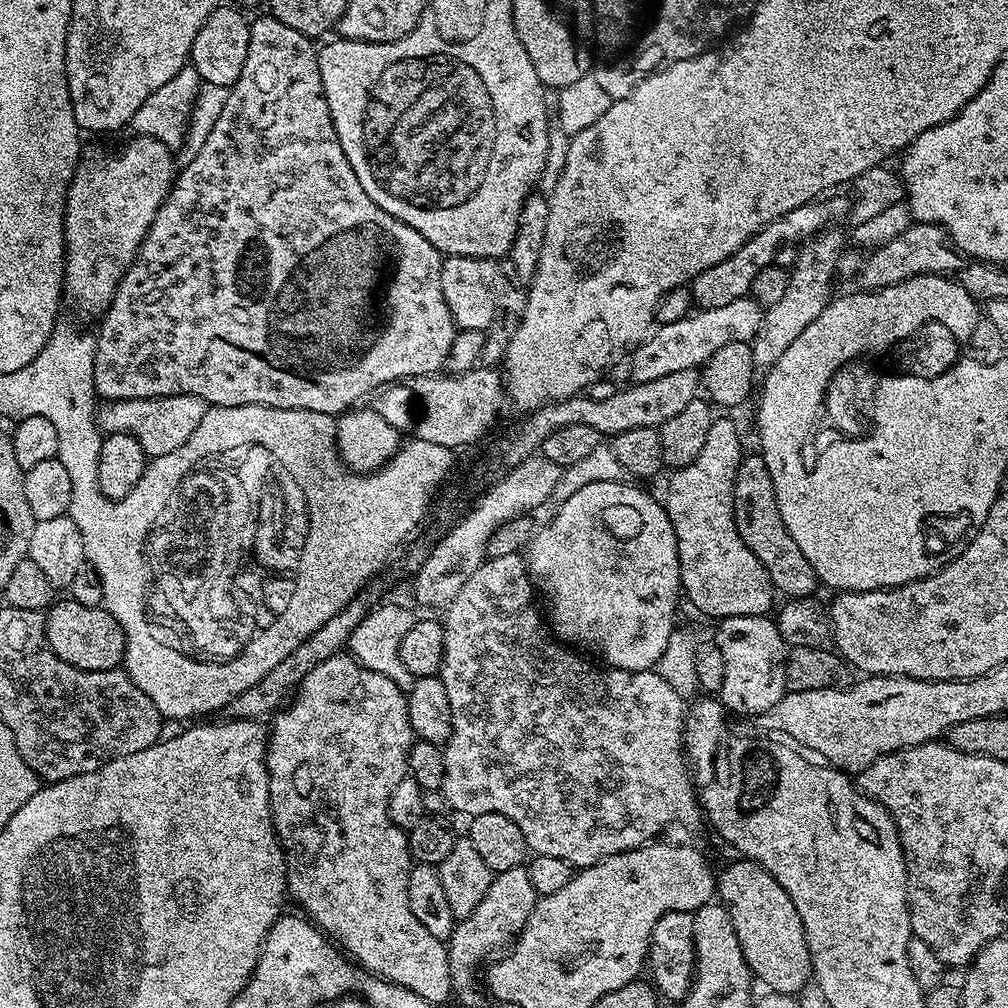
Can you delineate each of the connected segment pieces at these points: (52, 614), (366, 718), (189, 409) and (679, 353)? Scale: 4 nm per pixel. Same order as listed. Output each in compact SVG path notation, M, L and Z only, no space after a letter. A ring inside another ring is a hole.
M70 598L57 599L47 609L44 618L44 633L48 645L66 662L84 672L107 672L121 663L124 650L124 631L120 624L101 606L82 606L82 602L74 602Z
M351 654L331 656L326 658L326 662L318 662L318 666L314 666L314 670L310 670L306 678L302 678L290 703L283 710L277 711L270 723L272 728L270 724L264 758L264 765L268 769L268 801L272 804L272 827L276 829L276 839L286 857L286 888L291 899L293 896L305 908L303 911L307 919L329 937L335 938L339 947L349 957L355 958L364 971L389 980L391 984L401 984L406 990L412 990L414 994L429 1000L432 1005L440 1006L447 996L453 995L448 950L445 941L434 938L434 934L430 934L430 930L426 930L426 926L422 926L422 922L414 918L414 910L410 910L410 870L414 867L414 861L408 853L405 829L394 824L388 817L388 799L390 794L394 794L394 786L398 786L398 782L409 775L408 752L414 743L405 689L399 688L386 674L378 674L372 668L367 668Z
M160 396L156 400L118 400L108 402L103 405L104 409L99 409L98 424L105 433L125 432L133 436L140 443L145 457L161 456L170 454L170 450L178 450L190 434L194 434L194 429L198 427L198 422L202 422L202 414L206 410L205 402L197 396Z
M743 296L734 302L726 302L726 306L696 310L683 320L659 325L631 353L631 379L640 384L673 374L675 371L699 369L708 363L708 359L715 352L722 350L722 346L730 342L751 342L764 321L765 309L762 304L760 308L759 303L761 304L759 299Z

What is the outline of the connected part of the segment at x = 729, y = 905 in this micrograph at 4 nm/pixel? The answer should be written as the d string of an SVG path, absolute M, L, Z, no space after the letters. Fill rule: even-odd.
M736 858L724 873L719 873L718 896L734 922L742 954L753 977L773 992L800 994L810 984L814 973L802 918L790 894L786 894L786 890L782 890L775 878L759 864Z

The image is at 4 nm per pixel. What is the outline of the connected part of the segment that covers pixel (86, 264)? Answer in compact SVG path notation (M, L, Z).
M137 135L125 148L117 150L113 156L100 156L88 165L77 167L64 200L64 291L63 295L80 312L88 316L103 317L108 311L112 296L120 284L125 268L136 257L148 227L152 224L156 211L168 196L177 165L172 165L173 149L167 148L152 136Z

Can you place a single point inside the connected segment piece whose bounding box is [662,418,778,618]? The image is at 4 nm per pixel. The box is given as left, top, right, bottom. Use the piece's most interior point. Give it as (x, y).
(721, 576)

